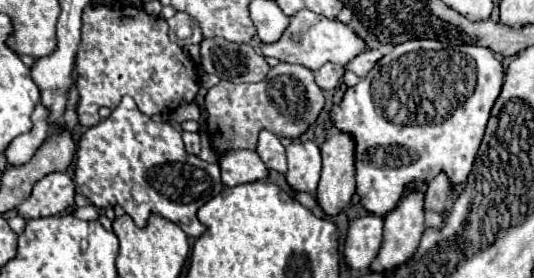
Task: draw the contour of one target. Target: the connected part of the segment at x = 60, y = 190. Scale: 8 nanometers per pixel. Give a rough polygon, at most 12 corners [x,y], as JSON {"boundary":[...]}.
{"boundary":[[53,172],[17,206],[25,220],[47,218],[75,204],[69,174]]}

